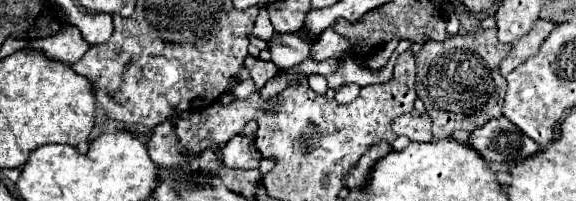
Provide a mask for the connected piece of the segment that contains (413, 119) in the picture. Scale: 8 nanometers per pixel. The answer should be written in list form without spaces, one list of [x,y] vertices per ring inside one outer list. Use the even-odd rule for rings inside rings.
[[[411,110],[393,120],[393,132],[407,136],[411,142],[431,142],[431,118],[425,112]]]

